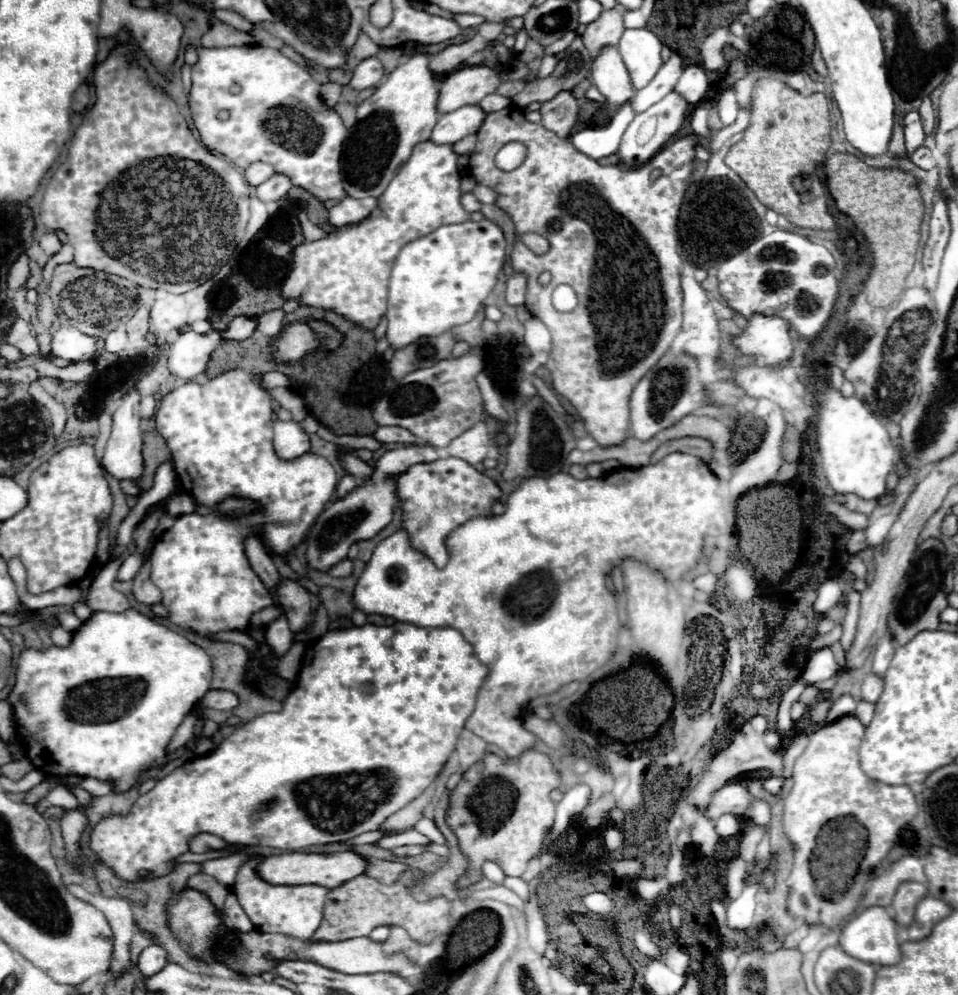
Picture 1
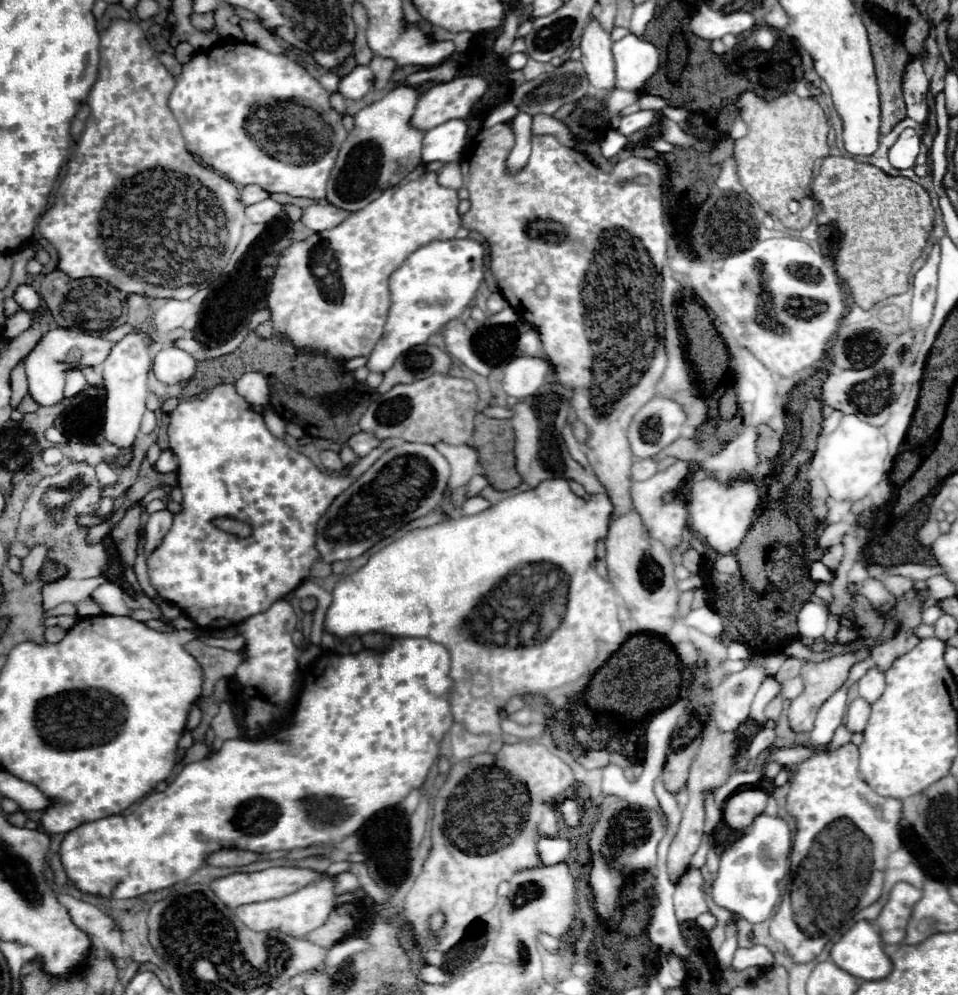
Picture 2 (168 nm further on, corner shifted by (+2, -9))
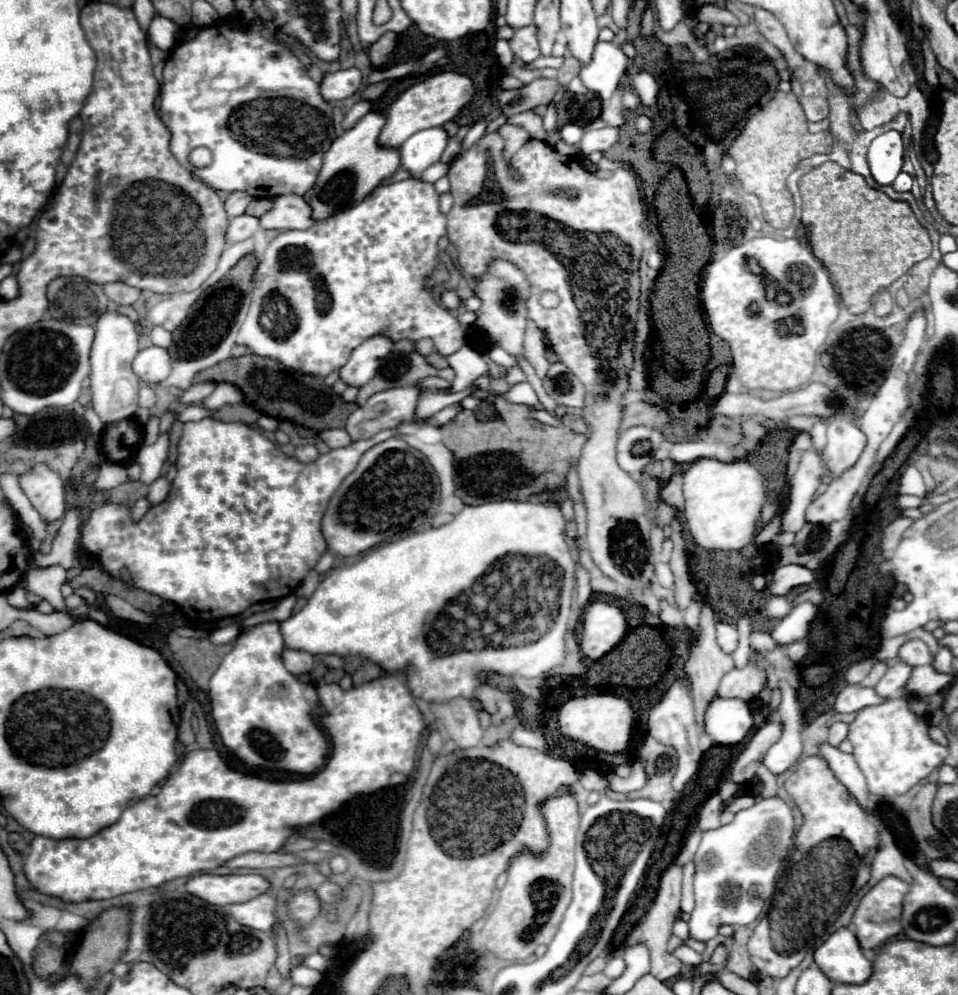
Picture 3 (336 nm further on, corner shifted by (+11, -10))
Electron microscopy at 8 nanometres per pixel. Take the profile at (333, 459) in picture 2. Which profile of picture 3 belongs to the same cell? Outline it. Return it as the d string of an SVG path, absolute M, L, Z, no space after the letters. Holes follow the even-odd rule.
M306 444L306 446L298 446L296 448L296 460L300 460L300 462L314 462L316 458L320 456L320 452L316 450L316 446L312 446L312 444Z

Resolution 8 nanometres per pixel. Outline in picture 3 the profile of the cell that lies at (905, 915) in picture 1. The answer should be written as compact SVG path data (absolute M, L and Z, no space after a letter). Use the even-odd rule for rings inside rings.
M888 876L864 894L864 898L860 900L860 904L854 912L854 918L852 918L852 930L858 936L858 942L862 948L866 948L866 950L878 948L888 938L900 934L900 910L902 910L902 900L908 894L908 890L910 890L910 884L906 884L894 876Z

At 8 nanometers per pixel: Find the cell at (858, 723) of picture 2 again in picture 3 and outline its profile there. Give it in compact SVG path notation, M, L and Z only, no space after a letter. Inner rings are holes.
M836 722L830 726L830 736L828 736L828 742L830 744L840 744L848 734L848 724L846 722Z

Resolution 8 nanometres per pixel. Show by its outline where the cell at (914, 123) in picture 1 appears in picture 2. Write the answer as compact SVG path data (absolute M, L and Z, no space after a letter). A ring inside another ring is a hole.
M905 129L889 149L889 163L895 169L911 169L919 155L921 139L915 129Z

